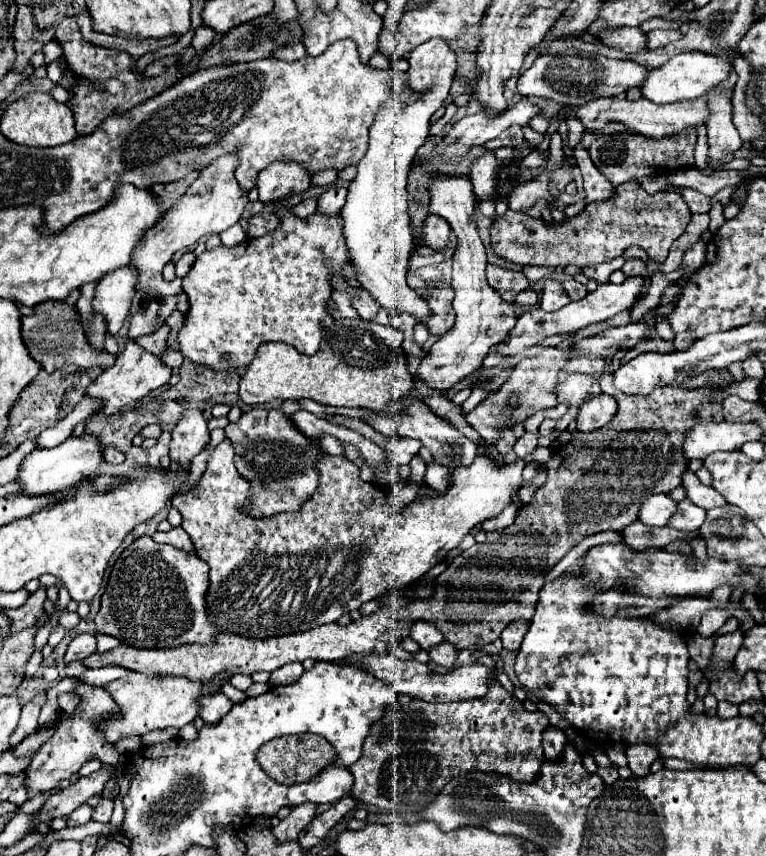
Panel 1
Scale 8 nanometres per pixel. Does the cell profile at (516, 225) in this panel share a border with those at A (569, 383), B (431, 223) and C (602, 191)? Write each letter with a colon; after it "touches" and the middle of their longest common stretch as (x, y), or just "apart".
A: apart
B: apart
C: touches (602, 199)

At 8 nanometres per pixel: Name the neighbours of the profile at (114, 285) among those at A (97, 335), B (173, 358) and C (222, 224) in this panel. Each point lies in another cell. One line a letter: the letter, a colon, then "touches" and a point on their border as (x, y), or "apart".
A: touches (103, 318)
B: apart
C: touches (138, 275)

